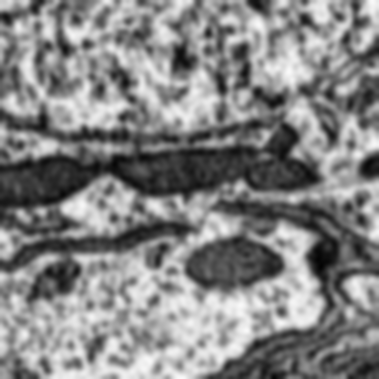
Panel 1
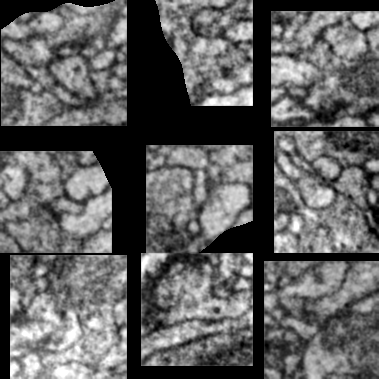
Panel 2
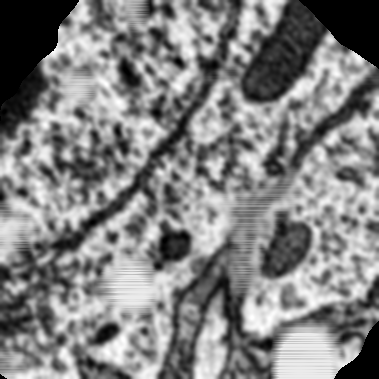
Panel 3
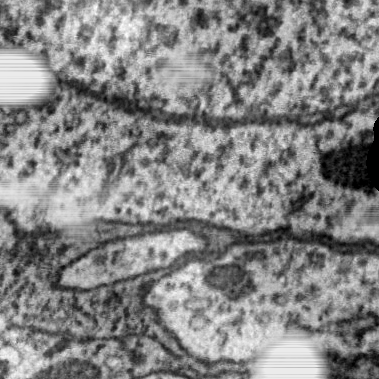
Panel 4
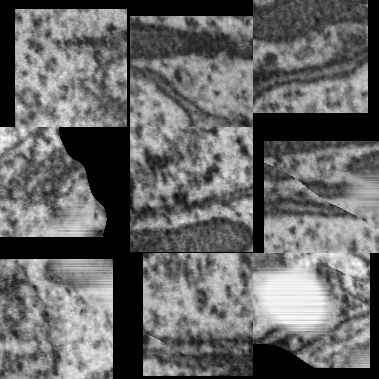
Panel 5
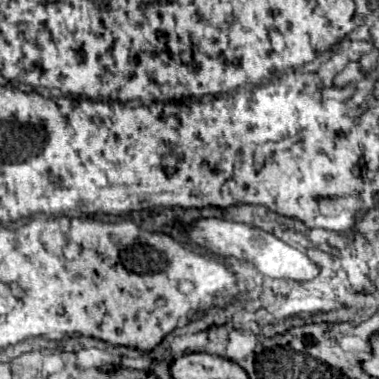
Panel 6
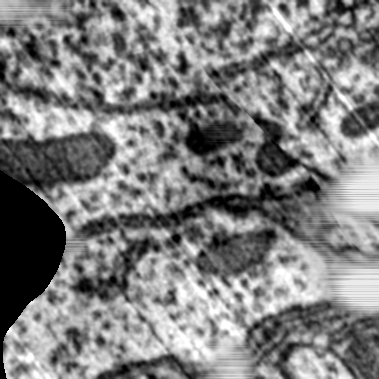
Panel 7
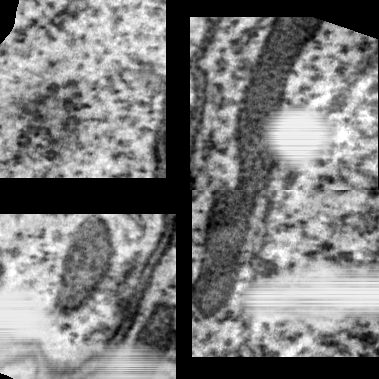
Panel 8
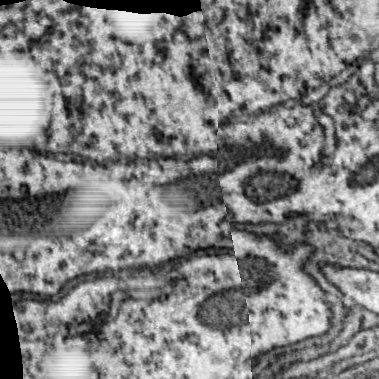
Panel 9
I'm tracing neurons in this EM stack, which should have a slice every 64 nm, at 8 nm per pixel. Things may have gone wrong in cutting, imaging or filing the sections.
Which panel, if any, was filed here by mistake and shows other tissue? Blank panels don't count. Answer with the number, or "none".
2

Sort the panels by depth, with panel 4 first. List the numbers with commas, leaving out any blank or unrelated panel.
4, 6, 3, 7, 9, 1, 8, 5

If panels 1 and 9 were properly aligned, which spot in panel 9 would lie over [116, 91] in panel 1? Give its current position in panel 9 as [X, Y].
[141, 113]

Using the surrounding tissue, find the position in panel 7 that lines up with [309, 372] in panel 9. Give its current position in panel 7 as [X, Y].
[328, 342]

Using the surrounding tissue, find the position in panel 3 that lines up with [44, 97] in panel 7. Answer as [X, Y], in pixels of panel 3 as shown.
[233, 18]

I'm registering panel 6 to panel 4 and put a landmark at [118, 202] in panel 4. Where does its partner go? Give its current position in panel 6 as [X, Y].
[241, 185]

